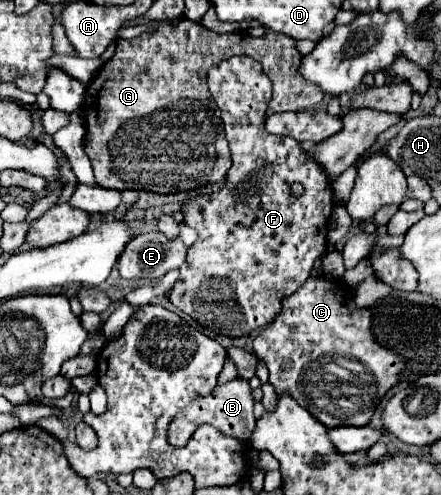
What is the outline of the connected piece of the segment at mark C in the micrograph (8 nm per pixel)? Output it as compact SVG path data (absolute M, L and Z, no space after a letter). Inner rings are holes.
M309 277L301 289L281 301L281 313L277 313L277 319L255 337L253 351L267 363L269 381L275 391L289 391L291 397L315 419L325 423L327 429L341 425L367 425L377 403L387 389L397 383L397 375L405 365L401 357L375 343L371 333L371 311L355 307L349 289L341 289L339 283L325 277ZM325 355L355 357L373 373L373 381L347 379L347 375L319 377L323 375L319 369L317 377L303 377L305 369Z

